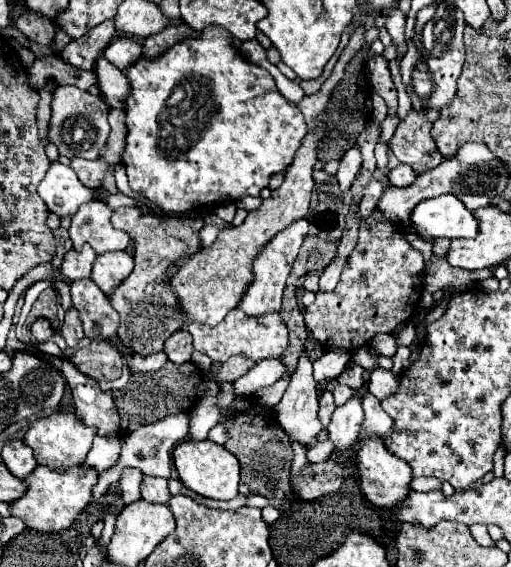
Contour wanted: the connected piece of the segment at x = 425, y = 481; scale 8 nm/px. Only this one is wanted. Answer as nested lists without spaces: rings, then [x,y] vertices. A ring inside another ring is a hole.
[[[419,477],[409,483],[411,491],[437,491],[441,489],[441,481],[435,477]]]

